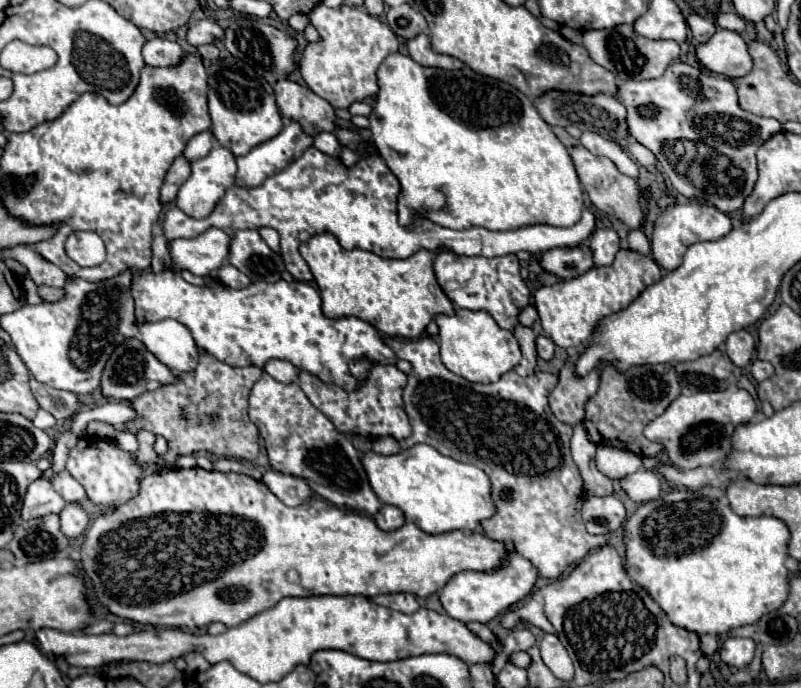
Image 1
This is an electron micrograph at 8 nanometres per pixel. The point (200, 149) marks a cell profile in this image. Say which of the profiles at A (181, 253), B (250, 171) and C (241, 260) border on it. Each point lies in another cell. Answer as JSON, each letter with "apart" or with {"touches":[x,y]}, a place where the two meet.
{"A":"apart","B":"apart","C":"apart"}

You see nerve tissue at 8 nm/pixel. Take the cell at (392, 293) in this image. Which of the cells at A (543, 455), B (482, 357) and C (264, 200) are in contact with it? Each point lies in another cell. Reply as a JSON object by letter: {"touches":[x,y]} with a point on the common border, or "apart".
{"A":{"touches":[402,337]},"B":{"touches":[445,314]},"C":{"touches":[358,247]}}

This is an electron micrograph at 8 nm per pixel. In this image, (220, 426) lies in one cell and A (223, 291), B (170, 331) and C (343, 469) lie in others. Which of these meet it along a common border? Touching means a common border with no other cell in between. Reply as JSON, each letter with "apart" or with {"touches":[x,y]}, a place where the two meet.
{"A":{"touches":[228,363]},"B":{"touches":[195,366]},"C":{"touches":[249,402]}}

